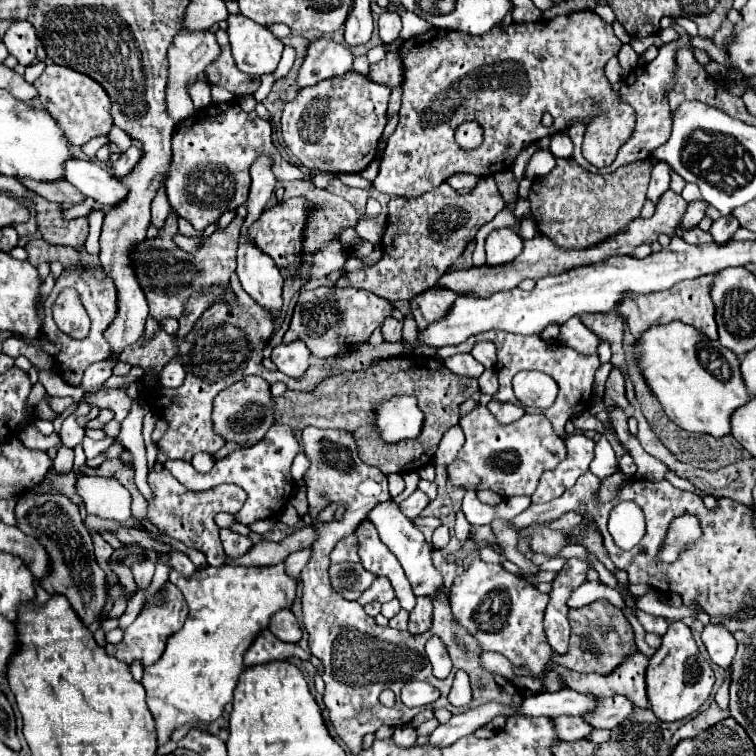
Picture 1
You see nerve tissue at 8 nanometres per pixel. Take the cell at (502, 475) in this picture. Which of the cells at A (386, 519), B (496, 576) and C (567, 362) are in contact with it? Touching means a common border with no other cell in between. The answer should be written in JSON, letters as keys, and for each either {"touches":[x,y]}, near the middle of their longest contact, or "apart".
{"A":"apart","B":"apart","C":{"touches":[547,418]}}

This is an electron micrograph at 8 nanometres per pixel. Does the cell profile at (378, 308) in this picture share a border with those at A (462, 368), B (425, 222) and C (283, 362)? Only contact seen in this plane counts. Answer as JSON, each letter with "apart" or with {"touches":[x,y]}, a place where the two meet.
{"A":"apart","B":{"touches":[364,289]},"C":{"touches":[304,343]}}

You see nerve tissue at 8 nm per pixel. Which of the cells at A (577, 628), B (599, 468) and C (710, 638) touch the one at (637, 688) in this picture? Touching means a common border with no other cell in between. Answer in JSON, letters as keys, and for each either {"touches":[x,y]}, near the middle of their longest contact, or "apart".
{"A":{"touches":[592,672]},"B":"apart","C":"apart"}

